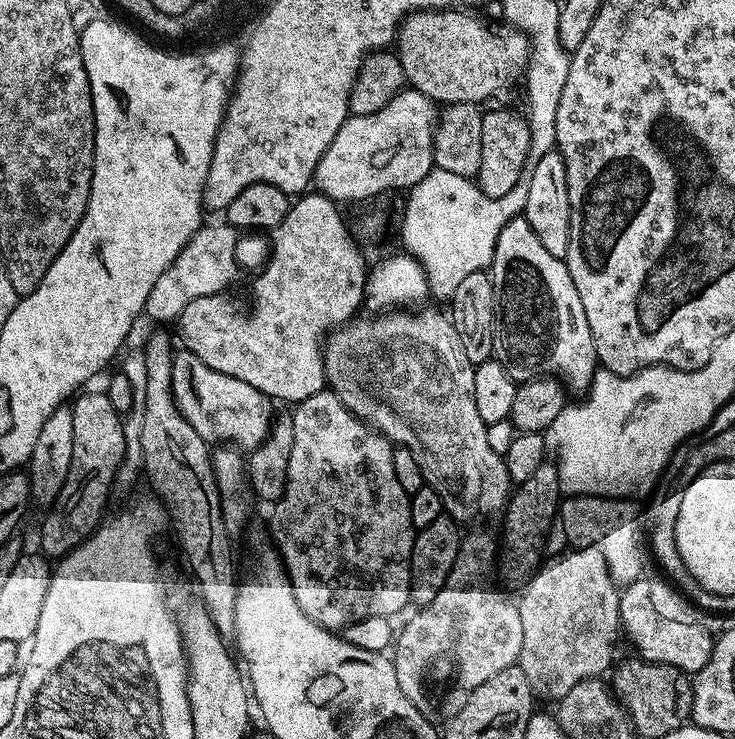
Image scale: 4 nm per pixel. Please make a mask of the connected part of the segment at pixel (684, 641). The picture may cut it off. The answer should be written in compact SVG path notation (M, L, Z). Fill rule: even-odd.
M647 579L635 580L633 584L623 585L620 593L620 627L623 635L632 639L639 655L652 664L669 664L685 674L695 674L710 662L713 633L708 633L700 624L687 624L672 616L663 616L652 598L652 588Z

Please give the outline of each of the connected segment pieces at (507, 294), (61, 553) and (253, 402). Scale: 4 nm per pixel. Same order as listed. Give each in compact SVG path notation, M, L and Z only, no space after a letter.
M523 215L506 222L498 235L490 277L493 286L492 354L506 374L517 382L547 374L557 377L565 389L580 392L576 394L587 393L598 371L598 361L594 338L586 322L586 310L582 310L582 298L578 298L578 290L574 290L567 263L554 258L554 254L538 242L538 234L530 230L530 222L526 222Z
M84 390L79 393L71 401L70 404L70 414L74 418L74 454L70 458L68 463L68 473L66 474L66 486L62 486L62 490L59 491L58 498L55 502L47 509L48 514L45 516L41 526L40 526L40 548L39 551L49 559L58 560L68 555L73 548L83 544L93 532L96 531L98 525L101 523L100 515L104 512L104 503L108 504L110 497L109 492L111 490L111 482L114 478L115 471L118 470L119 463L123 460L124 454L124 422L121 413L116 412L114 406L111 405L110 398L108 397L107 391L100 390L100 392L88 392L89 390Z
M180 350L173 355L172 393L182 418L186 418L210 446L225 444L251 450L268 437L272 428L273 401L266 394L254 390L254 386L246 386L246 382L238 382L238 378L230 378L230 374L206 366L193 352Z

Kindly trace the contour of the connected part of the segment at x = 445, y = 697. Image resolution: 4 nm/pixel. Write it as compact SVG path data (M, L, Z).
M480 528L465 531L444 588L434 594L429 604L417 607L395 637L396 656L391 657L391 662L396 667L398 686L433 722L454 716L467 693L482 686L482 682L490 682L494 674L502 674L520 659L520 605L488 585L488 571L495 556L496 540L490 533Z

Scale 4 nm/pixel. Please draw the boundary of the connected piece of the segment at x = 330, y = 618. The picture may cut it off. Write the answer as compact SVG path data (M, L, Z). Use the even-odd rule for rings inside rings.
M331 390L314 394L310 398L300 401L291 413L294 426L294 447L290 449L290 466L286 474L286 486L279 500L275 501L272 512L272 536L276 539L275 551L280 557L288 580L292 584L294 598L298 606L314 622L329 630L343 630L349 624L374 618L375 616L395 617L395 612L403 610L410 604L412 595L412 542L414 529L410 518L409 493L402 490L398 477L394 474L394 458L392 457L393 445L381 432L364 423L354 415L347 406L341 402Z

